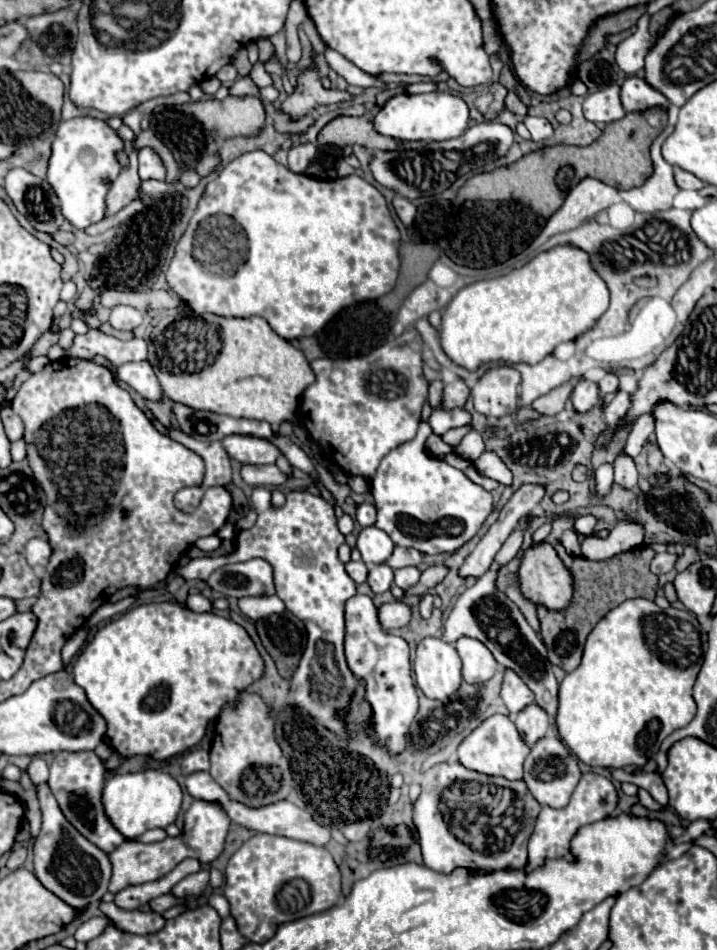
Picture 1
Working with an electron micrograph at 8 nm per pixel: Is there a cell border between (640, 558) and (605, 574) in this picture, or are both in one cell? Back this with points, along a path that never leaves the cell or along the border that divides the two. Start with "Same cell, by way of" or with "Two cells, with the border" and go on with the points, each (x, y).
Same cell, by way of (623, 570)

